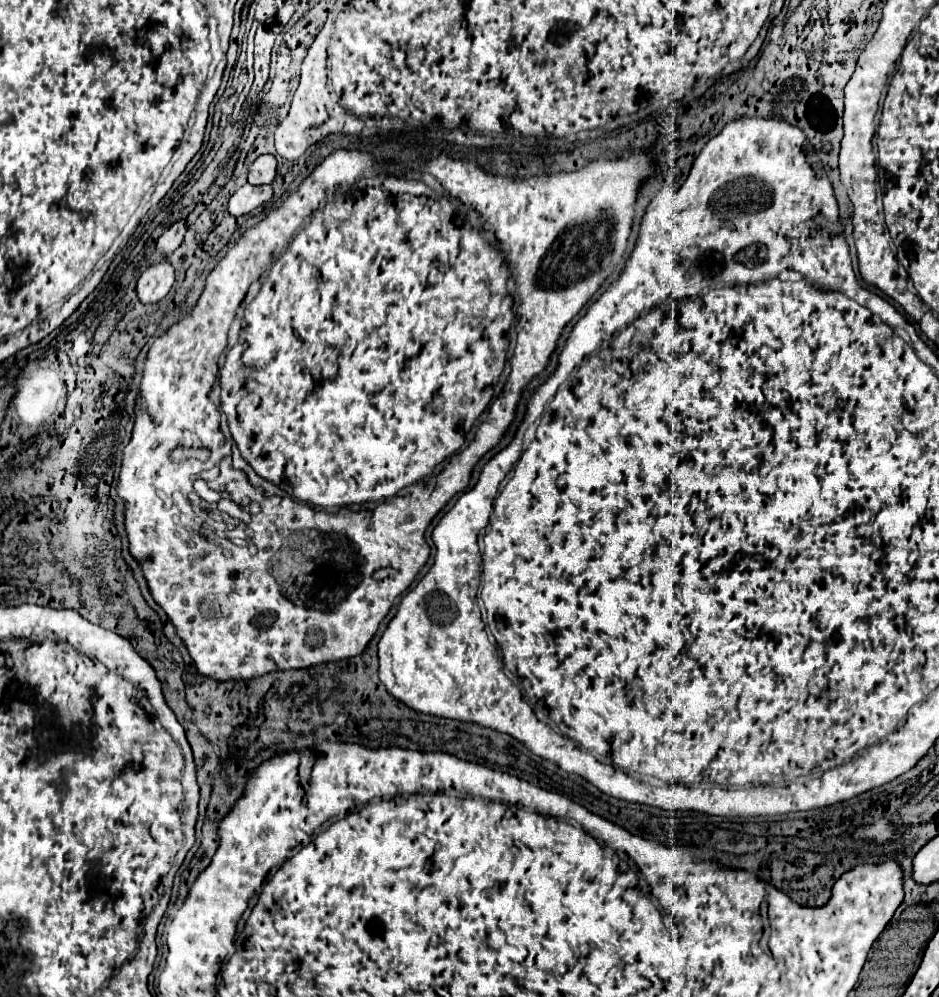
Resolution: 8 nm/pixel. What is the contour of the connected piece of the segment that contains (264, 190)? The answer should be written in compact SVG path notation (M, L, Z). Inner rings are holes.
M244 184L240 190L236 190L228 200L228 212L232 216L246 216L264 202L272 198L272 186L252 186Z

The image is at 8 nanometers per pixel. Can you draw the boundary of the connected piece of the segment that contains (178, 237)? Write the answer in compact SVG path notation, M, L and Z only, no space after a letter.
M178 220L174 222L170 228L164 230L164 234L158 238L158 250L162 254L172 254L180 244L182 244L182 238L184 238L184 232L186 232L186 220Z

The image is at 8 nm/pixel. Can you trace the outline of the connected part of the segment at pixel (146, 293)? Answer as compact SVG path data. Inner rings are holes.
M158 262L148 266L136 284L138 298L142 304L154 304L162 300L174 284L174 268L170 262Z

